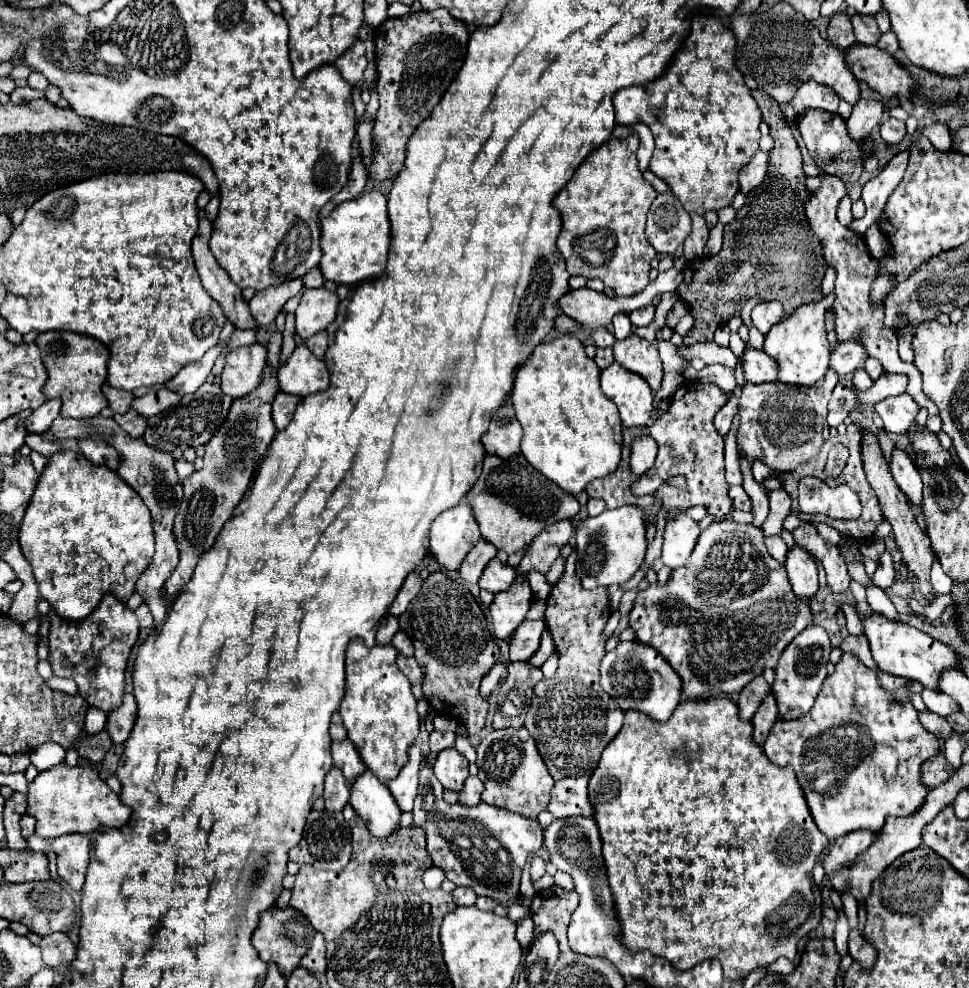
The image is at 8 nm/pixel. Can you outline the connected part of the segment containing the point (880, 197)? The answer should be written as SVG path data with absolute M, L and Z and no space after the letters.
M899 152L881 172L877 178L871 178L865 186L863 186L863 194L861 194L861 200L865 202L867 206L867 214L861 218L861 220L855 220L853 222L853 230L857 232L865 232L867 226L875 224L885 208L885 202L889 198L889 194L899 186L901 178L903 178L903 172L907 168L907 158L909 158L909 152Z

